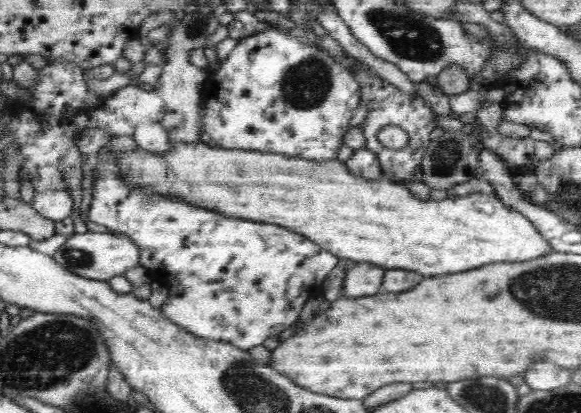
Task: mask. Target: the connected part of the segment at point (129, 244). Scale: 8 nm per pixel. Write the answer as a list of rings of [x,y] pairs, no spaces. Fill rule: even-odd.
[[[74,232],[68,240],[56,251],[53,259],[63,266],[63,269],[78,276],[94,280],[107,281],[115,275],[124,275],[127,269],[140,266],[141,246],[134,238],[121,232]]]

